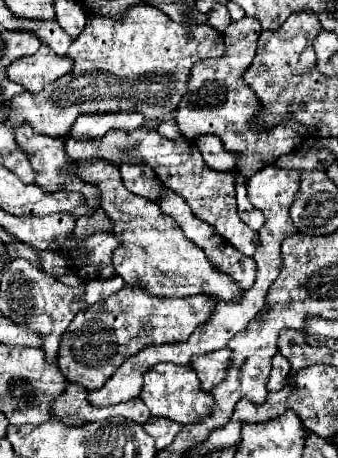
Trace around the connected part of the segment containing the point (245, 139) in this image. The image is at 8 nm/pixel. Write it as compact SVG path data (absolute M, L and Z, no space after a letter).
M243 16L243 20L231 24L231 28L223 36L225 36L225 54L217 60L213 58L201 60L193 66L189 88L183 102L179 102L175 120L187 140L195 140L207 132L217 134L229 152L241 154L241 166L237 166L237 170L245 178L249 178L263 168L263 162L271 162L273 158L289 154L297 146L301 146L307 138L307 132L297 122L283 122L279 128L271 132L261 132L261 134L255 130L249 132L249 120L259 112L259 100L253 94L253 90L249 90L249 86L243 82L241 76L249 68L255 56L259 22L253 16Z

